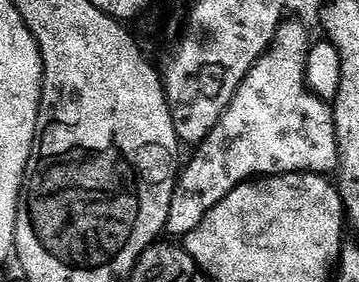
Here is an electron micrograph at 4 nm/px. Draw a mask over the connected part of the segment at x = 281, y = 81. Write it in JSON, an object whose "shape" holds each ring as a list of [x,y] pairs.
{"shape":[[[297,19],[283,20],[282,24],[278,26],[274,41],[270,44],[264,56],[259,59],[247,77],[241,83],[235,98],[232,99],[231,105],[227,107],[226,113],[219,121],[217,127],[213,130],[210,137],[201,144],[197,150],[198,155],[191,159],[190,166],[181,170],[178,178],[178,185],[174,189],[174,198],[172,199],[172,207],[168,215],[168,223],[166,224],[165,232],[171,233],[171,238],[185,239],[192,231],[196,231],[200,227],[200,223],[206,219],[208,211],[212,211],[212,207],[216,207],[216,203],[220,203],[220,199],[224,199],[229,193],[233,191],[243,181],[253,181],[260,177],[279,177],[285,173],[320,173],[323,175],[330,175],[338,168],[338,155],[337,155],[337,135],[336,127],[334,126],[333,113],[334,110],[325,100],[317,97],[316,94],[310,90],[309,83],[306,81],[306,59],[307,53],[312,48],[312,37],[305,30],[305,27]]]}

